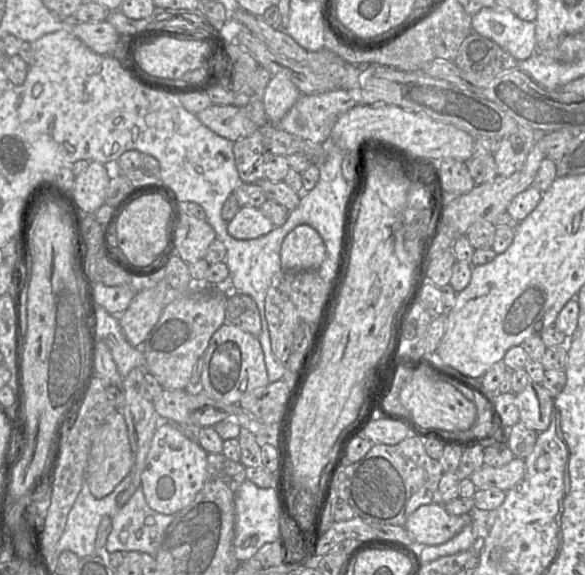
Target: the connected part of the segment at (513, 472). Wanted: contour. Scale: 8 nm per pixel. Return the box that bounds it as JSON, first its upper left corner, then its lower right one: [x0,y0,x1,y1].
[469,457,524,492]

